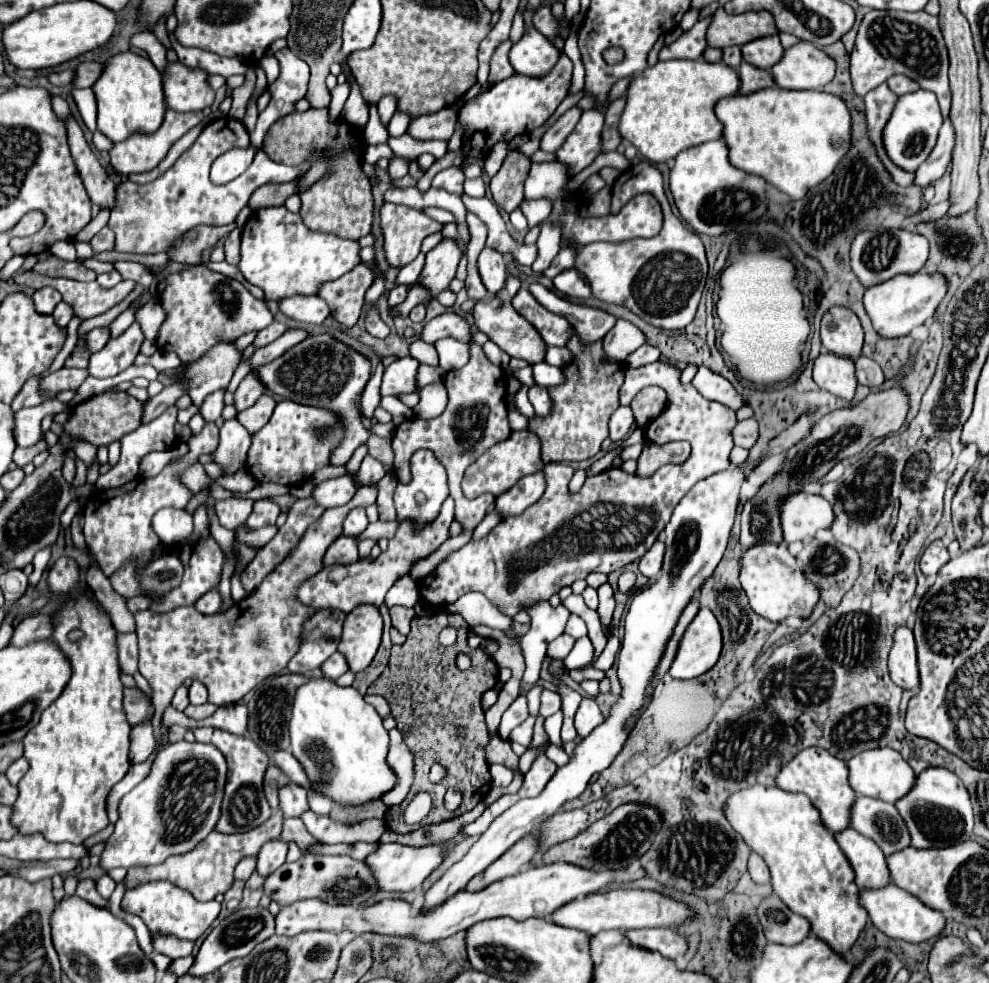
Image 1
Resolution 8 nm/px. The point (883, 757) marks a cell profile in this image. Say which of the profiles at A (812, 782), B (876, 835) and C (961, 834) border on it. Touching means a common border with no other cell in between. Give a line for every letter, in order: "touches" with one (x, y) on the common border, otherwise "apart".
A: touches (848, 780)
B: touches (877, 798)
C: touches (908, 790)

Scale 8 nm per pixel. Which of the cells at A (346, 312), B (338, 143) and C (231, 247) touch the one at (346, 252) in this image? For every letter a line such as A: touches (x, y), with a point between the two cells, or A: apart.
A: touches (337, 277)
B: touches (323, 231)
C: touches (239, 247)

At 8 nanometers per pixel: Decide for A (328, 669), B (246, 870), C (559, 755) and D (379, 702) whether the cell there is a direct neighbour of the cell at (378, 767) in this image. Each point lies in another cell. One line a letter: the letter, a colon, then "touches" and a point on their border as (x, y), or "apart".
A: touches (326, 678)
B: apart
C: apart
D: touches (377, 712)

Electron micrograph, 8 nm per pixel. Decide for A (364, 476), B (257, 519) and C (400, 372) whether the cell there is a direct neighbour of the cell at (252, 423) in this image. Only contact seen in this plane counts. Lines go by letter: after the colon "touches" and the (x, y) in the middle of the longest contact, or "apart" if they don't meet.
A: apart
B: apart
C: apart

